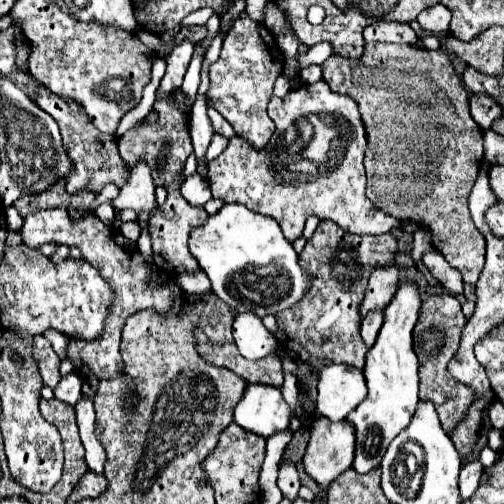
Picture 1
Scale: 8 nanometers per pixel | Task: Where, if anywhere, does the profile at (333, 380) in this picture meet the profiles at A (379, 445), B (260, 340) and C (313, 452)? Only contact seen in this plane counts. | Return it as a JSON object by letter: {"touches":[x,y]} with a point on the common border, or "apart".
{"A":{"touches":[364,398]},"B":"apart","C":{"touches":[331,419]}}

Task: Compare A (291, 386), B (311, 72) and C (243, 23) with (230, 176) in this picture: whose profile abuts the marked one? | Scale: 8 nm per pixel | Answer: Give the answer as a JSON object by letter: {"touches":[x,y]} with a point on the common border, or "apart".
{"A":"apart","B":{"touches":[310,83]},"C":{"touches":[269,137]}}

